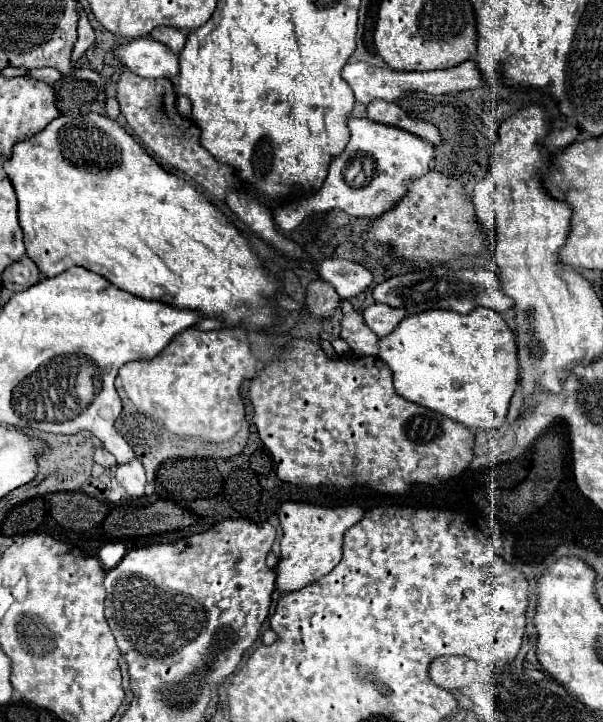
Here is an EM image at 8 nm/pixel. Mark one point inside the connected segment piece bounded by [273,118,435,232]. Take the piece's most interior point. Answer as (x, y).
(370, 174)

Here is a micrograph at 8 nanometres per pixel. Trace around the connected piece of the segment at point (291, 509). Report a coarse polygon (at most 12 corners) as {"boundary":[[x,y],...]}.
{"boundary":[[299,502],[279,508],[279,596],[341,560],[363,508]]}

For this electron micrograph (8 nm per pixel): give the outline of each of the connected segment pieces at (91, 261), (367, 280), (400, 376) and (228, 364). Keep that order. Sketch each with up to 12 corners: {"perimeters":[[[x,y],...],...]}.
{"perimeters":[[[109,116],[3,164],[27,256],[271,326],[279,278]],[[311,260],[341,298],[367,290],[373,276],[349,260]],[[489,308],[425,310],[379,340],[401,398],[505,422],[515,336]],[[245,328],[185,330],[121,366],[177,436],[233,438],[257,374]]]}

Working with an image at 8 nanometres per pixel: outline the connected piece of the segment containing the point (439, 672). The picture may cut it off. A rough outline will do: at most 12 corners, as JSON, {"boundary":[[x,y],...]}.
{"boundary":[[439,656],[431,680],[445,690],[471,686],[477,664],[465,656]]}

